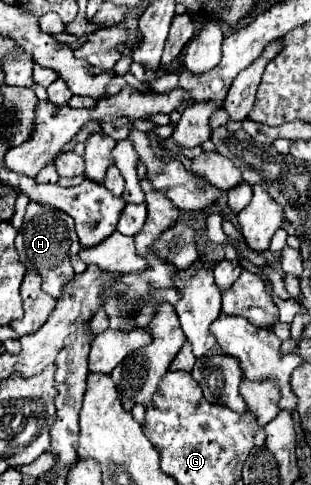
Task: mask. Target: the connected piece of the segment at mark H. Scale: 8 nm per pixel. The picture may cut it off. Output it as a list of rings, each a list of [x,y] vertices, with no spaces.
[[[30,202],[24,224],[16,236],[16,250],[26,270],[34,270],[42,276],[42,290],[48,292],[54,300],[60,300],[60,296],[64,296],[64,286],[74,276],[70,256],[80,252],[80,242],[74,232],[74,220],[56,208]]]

